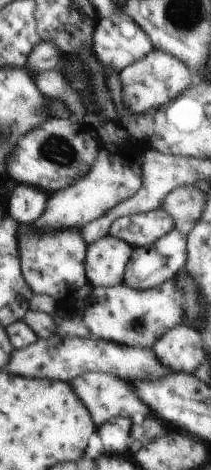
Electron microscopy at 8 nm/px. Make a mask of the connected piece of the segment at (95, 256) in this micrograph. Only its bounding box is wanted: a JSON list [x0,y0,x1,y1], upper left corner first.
[85,233,133,288]

